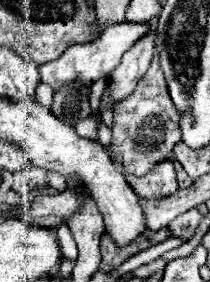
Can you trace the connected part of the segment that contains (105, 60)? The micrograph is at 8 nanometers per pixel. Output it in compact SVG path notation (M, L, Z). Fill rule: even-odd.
M124 21L120 25L108 27L96 41L90 41L84 45L72 45L56 61L44 63L38 69L40 79L42 79L42 83L48 83L52 89L60 89L60 85L66 85L66 83L82 83L82 85L90 87L92 81L98 81L100 77L108 77L108 73L112 73L112 69L116 69L116 65L120 63L122 55L128 49L132 49L140 39L144 39L148 33L150 33L150 23L138 25L132 21Z

